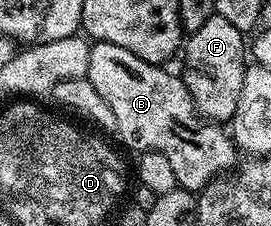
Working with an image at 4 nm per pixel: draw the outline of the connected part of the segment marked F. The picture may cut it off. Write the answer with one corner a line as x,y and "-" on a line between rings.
218,16
211,17
206,19
203,27
198,27
198,31
194,31
187,38
182,49
183,57
184,73
182,72
182,80
184,86
190,91
192,101
196,104
196,110
213,123
231,122
234,107
238,107
238,95
242,91
242,79
246,68
245,34
240,33
238,27
234,27
234,23
228,22
227,19

